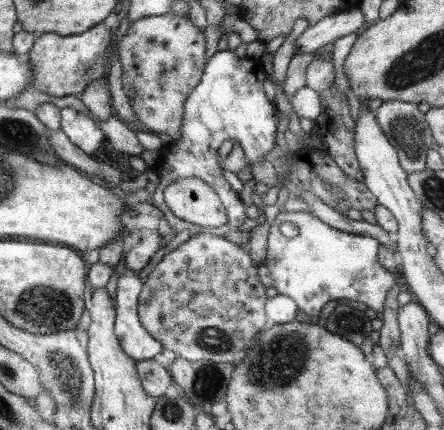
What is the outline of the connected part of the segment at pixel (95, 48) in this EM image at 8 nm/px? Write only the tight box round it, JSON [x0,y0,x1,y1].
[26,23,114,97]

